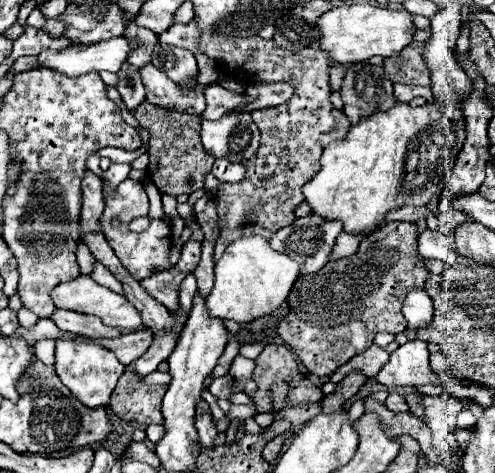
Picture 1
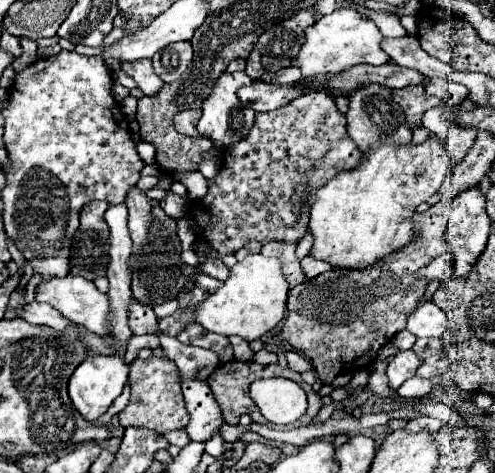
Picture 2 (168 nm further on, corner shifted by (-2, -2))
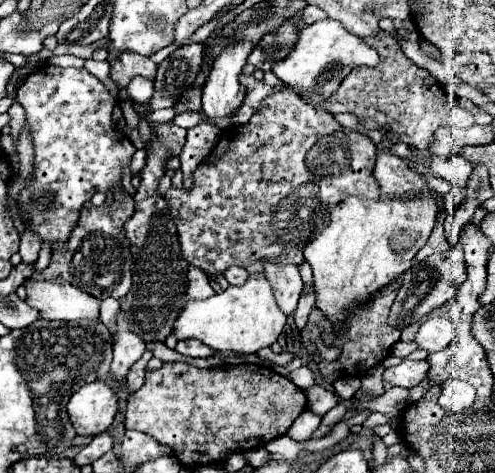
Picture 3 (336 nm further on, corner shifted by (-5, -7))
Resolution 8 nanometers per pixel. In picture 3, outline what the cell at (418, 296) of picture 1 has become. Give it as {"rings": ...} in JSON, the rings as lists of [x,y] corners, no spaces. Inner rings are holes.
{"rings":[[[435,315],[421,323],[415,343],[419,345],[419,349],[427,349],[431,353],[431,351],[439,351],[447,347],[453,341],[453,335],[455,331],[449,319],[445,315]]]}

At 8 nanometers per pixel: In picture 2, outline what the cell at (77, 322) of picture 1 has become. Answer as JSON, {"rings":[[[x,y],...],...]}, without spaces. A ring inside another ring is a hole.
{"rings":[[[32,302],[32,304],[24,304],[22,308],[14,310],[16,316],[24,318],[30,324],[38,324],[38,326],[50,326],[54,330],[64,330],[70,322],[66,322],[66,318],[62,318],[62,314],[56,314],[56,310],[52,306],[40,304],[40,302]]]}

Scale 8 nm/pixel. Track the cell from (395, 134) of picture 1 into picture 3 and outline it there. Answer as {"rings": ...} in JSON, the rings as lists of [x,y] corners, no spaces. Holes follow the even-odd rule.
{"rings":[[[423,191],[413,197],[349,197],[333,205],[327,227],[303,251],[313,269],[317,289],[315,307],[339,327],[351,307],[357,307],[411,267],[415,253],[431,235],[435,215],[435,191]]]}

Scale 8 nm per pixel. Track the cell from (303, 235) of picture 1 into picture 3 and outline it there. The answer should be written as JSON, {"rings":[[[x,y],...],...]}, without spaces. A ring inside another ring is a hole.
{"rings":[[[269,259],[263,261],[265,275],[271,279],[275,289],[275,299],[279,307],[285,311],[285,315],[291,315],[297,309],[299,293],[303,289],[303,281],[299,275],[297,265],[281,265],[281,263],[269,263]]]}

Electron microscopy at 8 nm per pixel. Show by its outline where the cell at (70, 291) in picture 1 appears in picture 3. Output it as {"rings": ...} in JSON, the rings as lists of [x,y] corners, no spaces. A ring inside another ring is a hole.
{"rings":[[[27,281],[27,303],[51,321],[99,319],[99,299],[65,281]]]}

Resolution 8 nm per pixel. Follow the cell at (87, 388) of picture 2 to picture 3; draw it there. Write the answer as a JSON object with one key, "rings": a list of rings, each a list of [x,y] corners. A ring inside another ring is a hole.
{"rings":[[[93,381],[71,395],[67,403],[69,419],[79,435],[99,435],[117,413],[117,391],[109,381]]]}

